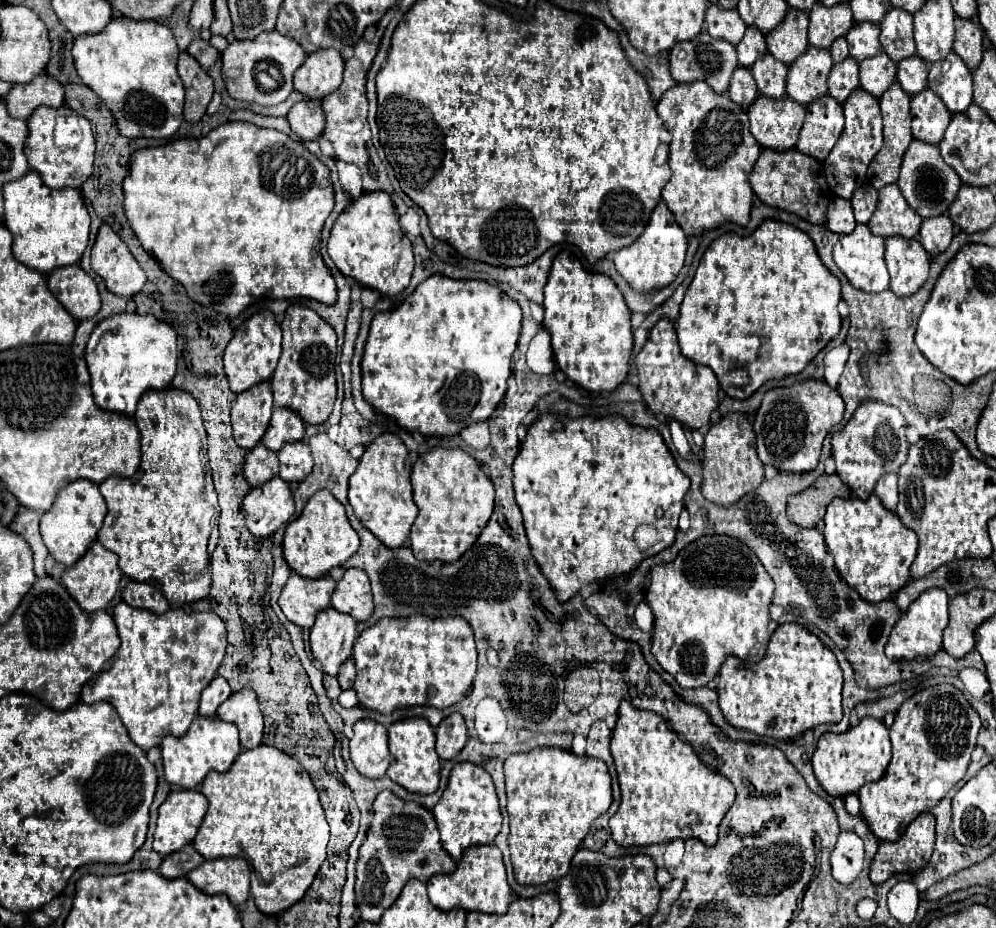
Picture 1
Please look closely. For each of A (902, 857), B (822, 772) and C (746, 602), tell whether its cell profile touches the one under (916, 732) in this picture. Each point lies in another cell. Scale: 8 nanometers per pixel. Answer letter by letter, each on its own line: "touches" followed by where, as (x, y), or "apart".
A: touches (906, 827)
B: touches (888, 764)
C: apart

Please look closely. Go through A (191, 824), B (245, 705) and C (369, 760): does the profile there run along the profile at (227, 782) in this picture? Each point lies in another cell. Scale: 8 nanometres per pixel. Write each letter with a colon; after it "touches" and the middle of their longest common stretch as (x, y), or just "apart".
A: touches (204, 814)
B: touches (252, 748)
C: apart

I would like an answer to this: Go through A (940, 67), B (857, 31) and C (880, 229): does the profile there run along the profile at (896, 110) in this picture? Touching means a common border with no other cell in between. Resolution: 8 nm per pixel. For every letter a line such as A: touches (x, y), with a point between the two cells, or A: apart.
A: apart
B: apart
C: touches (887, 185)

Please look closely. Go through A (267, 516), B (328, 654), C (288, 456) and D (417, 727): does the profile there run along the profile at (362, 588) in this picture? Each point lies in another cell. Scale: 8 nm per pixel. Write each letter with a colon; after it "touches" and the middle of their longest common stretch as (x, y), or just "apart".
A: apart
B: touches (344, 613)
C: apart
D: apart

